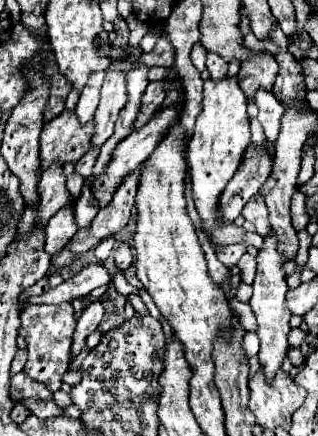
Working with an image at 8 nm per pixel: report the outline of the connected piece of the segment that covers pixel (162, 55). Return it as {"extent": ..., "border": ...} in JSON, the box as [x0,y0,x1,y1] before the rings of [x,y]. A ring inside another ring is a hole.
{"extent":[138,35,176,67],"border":[[[162,35],[158,39],[158,45],[150,53],[142,53],[138,61],[144,61],[150,67],[154,67],[154,65],[168,65],[170,67],[174,63],[174,53],[176,51],[174,51],[170,39],[166,35]]]}

